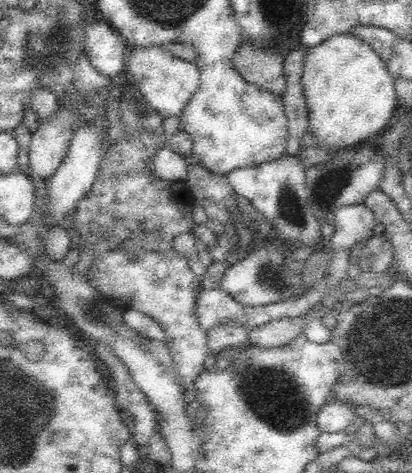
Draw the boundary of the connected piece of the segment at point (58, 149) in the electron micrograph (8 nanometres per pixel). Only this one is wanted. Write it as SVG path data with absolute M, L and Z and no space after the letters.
M60 106L56 116L40 122L31 134L28 158L33 179L47 179L57 171L69 151L77 116L80 113Z

